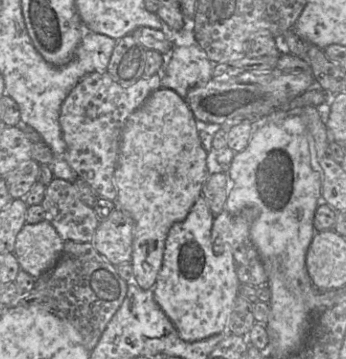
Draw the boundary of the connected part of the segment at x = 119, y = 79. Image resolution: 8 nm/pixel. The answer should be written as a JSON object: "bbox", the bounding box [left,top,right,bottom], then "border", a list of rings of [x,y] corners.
{"bbox":[107,34,146,87],"border":[[[131,34],[117,40],[107,72],[122,87],[130,87],[144,74],[146,50]]]}

